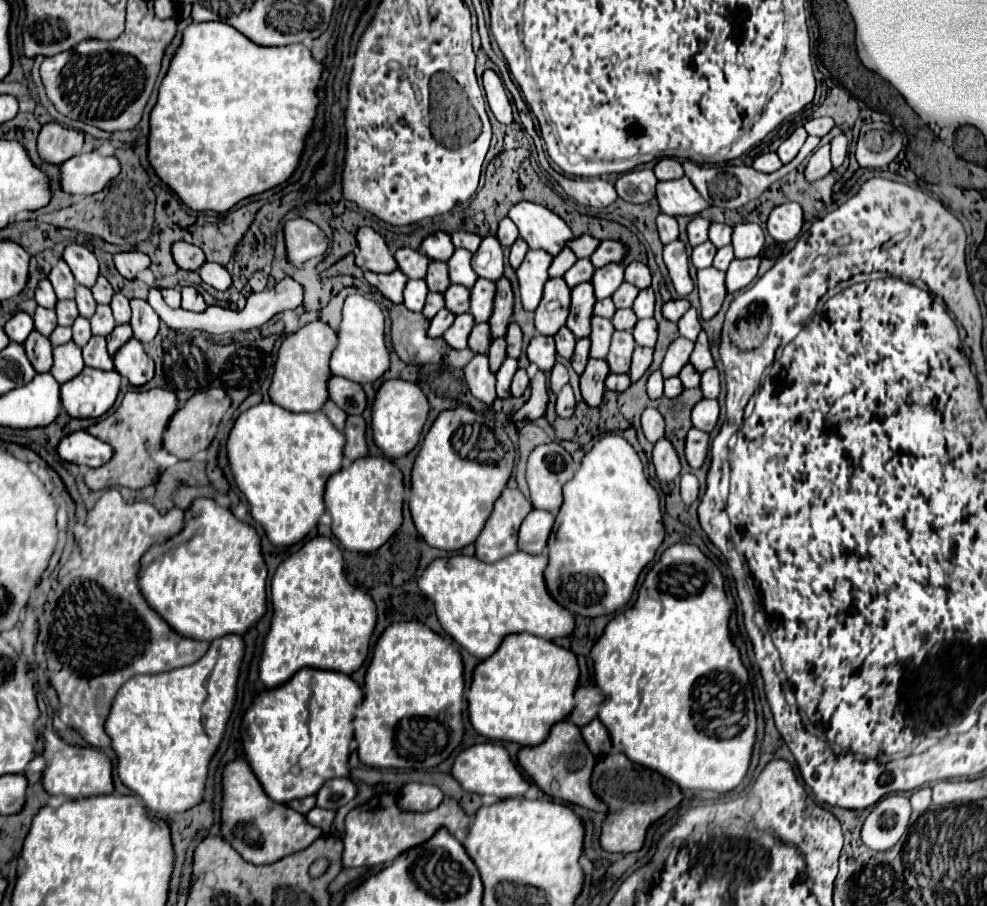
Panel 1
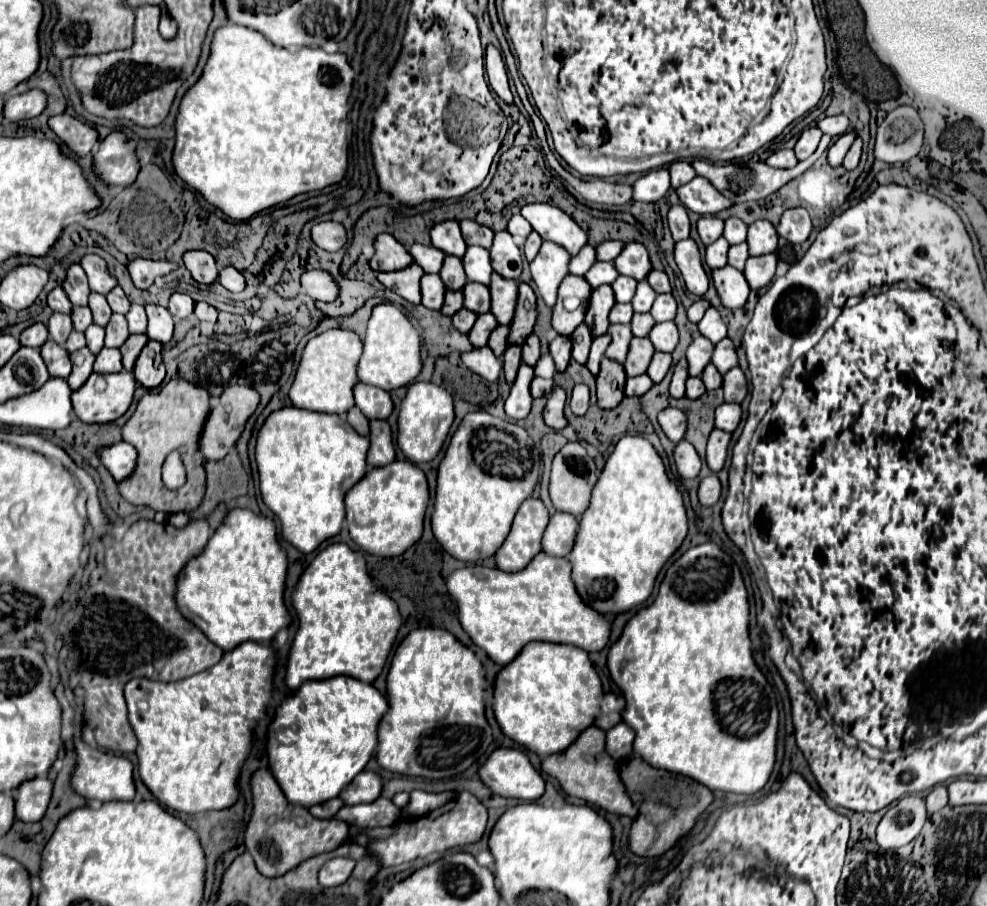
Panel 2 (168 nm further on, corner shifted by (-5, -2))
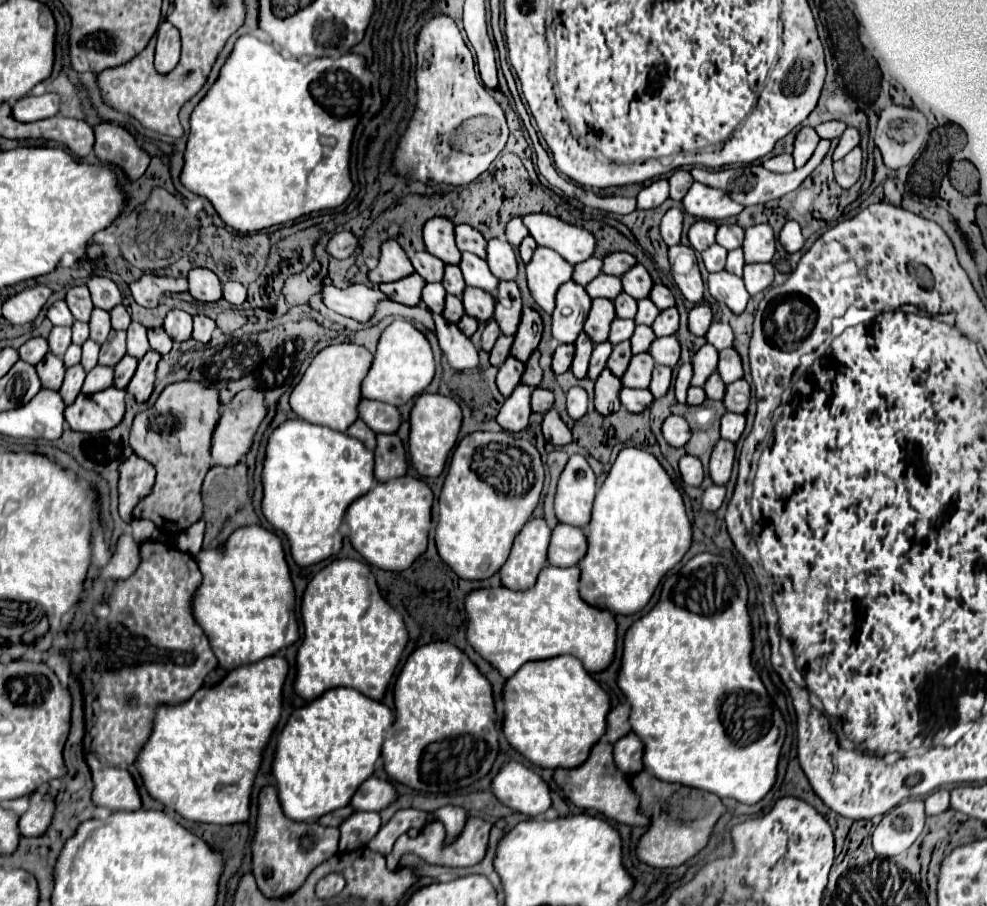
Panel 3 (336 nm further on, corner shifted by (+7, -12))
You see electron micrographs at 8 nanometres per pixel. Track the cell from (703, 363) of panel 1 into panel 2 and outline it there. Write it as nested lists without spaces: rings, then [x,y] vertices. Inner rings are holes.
[[[722,339],[720,343],[714,345],[712,363],[714,363],[714,367],[716,367],[720,373],[726,373],[728,369],[732,369],[732,367],[738,365],[736,349],[734,349],[734,345],[732,345],[730,339]]]

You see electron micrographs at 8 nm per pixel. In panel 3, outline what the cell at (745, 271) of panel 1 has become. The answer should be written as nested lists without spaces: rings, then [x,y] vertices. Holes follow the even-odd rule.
[[[754,263],[754,265],[746,265],[744,267],[744,283],[750,295],[762,293],[764,289],[768,289],[772,285],[774,279],[774,267],[770,263]]]

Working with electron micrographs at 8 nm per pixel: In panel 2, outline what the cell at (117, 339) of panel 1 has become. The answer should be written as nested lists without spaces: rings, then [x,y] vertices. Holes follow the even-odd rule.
[[[130,335],[130,337],[124,341],[124,345],[120,347],[120,353],[122,353],[122,365],[124,365],[126,371],[132,371],[134,361],[136,361],[136,357],[140,355],[142,347],[146,345],[146,341],[148,341],[146,335]]]

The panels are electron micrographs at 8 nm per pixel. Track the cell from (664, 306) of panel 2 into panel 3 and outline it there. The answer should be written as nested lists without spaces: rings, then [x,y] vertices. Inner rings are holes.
[[[672,307],[672,309],[660,311],[652,329],[654,329],[656,337],[666,337],[666,335],[676,335],[678,325],[680,325],[680,315],[678,315],[678,309]]]

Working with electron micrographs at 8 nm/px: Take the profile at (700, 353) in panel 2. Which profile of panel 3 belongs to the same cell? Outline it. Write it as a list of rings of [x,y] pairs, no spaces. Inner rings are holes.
[[[704,345],[704,347],[692,357],[692,365],[694,365],[692,385],[702,387],[704,381],[716,371],[716,365],[718,365],[718,351],[716,351],[716,347]]]

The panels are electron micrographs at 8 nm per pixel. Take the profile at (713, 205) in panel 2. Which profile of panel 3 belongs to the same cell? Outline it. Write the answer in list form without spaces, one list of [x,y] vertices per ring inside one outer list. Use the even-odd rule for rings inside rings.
[[[702,183],[692,185],[688,195],[682,199],[682,205],[686,213],[708,221],[726,219],[738,215],[744,209],[740,203],[732,201],[726,193],[720,193],[720,189],[712,189]]]

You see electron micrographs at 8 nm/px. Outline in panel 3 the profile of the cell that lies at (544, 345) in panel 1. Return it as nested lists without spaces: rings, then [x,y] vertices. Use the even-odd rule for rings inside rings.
[[[560,345],[554,353],[554,359],[552,359],[552,371],[556,375],[568,371],[572,365],[572,357],[574,357],[574,345]]]

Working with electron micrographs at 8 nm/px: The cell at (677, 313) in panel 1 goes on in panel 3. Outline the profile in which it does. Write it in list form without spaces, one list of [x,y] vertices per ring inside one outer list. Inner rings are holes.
[[[696,305],[688,315],[688,325],[694,335],[704,337],[708,333],[708,325],[712,325],[712,311],[708,305]]]

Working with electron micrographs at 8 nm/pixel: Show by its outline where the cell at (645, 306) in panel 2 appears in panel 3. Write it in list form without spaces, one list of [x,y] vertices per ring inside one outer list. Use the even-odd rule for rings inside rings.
[[[640,299],[638,301],[638,315],[636,315],[636,323],[644,323],[644,325],[652,325],[654,317],[660,313],[660,309],[650,301],[650,299]]]

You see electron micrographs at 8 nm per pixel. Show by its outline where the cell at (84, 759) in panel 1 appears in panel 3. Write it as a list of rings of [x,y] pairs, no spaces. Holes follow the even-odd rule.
[[[86,753],[86,761],[96,785],[92,793],[92,801],[96,801],[96,805],[112,811],[136,811],[142,807],[136,781],[126,769],[108,767],[92,753]]]

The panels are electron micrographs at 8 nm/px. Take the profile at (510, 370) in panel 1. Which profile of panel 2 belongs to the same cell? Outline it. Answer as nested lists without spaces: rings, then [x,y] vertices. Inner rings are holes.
[[[526,363],[520,365],[520,371],[516,375],[516,381],[512,383],[510,395],[506,399],[506,415],[512,419],[524,419],[530,413],[532,407],[532,397],[530,397],[530,381],[534,377],[534,369]]]

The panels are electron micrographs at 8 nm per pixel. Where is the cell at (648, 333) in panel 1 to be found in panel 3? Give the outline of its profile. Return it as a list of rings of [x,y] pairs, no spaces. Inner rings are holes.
[[[670,335],[670,337],[656,339],[650,347],[650,355],[654,357],[656,363],[674,367],[680,361],[680,341],[678,341],[678,337]]]

